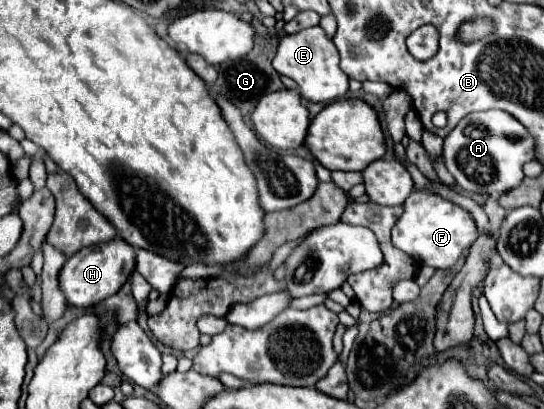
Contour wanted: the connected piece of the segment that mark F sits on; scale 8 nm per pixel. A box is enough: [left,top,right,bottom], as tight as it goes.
[392,191,478,269]

